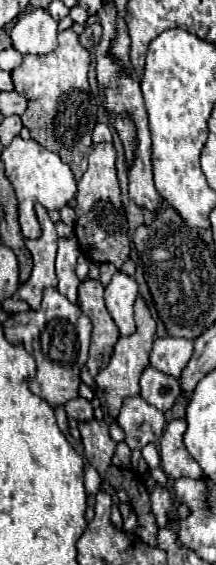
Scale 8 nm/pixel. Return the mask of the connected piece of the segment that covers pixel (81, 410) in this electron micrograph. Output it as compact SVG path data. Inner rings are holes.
M73 398L65 404L67 416L75 418L75 420L91 420L93 418L93 406L89 400L85 398Z

